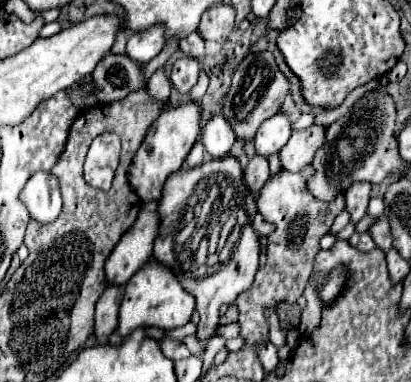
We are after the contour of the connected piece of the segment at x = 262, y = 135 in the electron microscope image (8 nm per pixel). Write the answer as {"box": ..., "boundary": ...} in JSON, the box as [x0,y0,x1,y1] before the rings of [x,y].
{"box":[254,114,290,156],"boundary":[[[276,114],[268,120],[264,120],[264,124],[258,128],[256,136],[254,136],[254,148],[258,156],[272,156],[276,152],[282,150],[282,146],[288,142],[290,138],[290,120],[284,114]]]}

